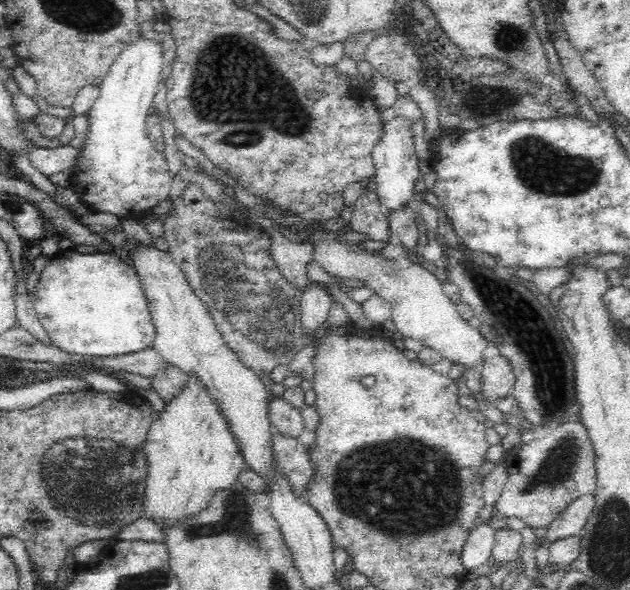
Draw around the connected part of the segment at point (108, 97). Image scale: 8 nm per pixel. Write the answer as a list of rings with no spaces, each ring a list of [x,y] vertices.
[[[140,39],[121,51],[110,67],[110,73],[99,86],[100,93],[90,110],[85,114],[88,120],[88,134],[84,144],[78,149],[77,163],[72,167],[70,185],[79,197],[79,201],[93,211],[104,211],[119,217],[124,215],[145,215],[155,205],[164,201],[170,193],[172,180],[166,165],[165,154],[153,147],[148,138],[147,117],[150,115],[156,88],[163,80],[162,49],[160,45]]]

